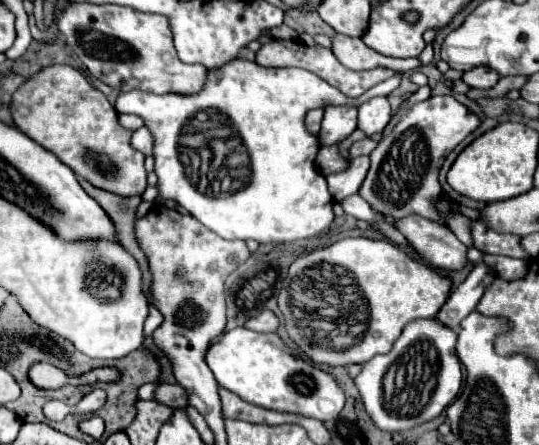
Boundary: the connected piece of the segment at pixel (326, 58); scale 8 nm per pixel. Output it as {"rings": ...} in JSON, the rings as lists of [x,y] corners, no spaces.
{"rings":[[[273,40],[273,42],[267,42],[261,46],[261,50],[257,52],[257,64],[261,66],[297,66],[297,68],[305,68],[313,74],[317,74],[319,78],[323,78],[325,82],[329,82],[331,86],[339,88],[343,94],[351,96],[351,98],[357,98],[361,96],[365,90],[369,90],[371,86],[379,84],[379,82],[385,82],[389,80],[391,76],[395,76],[393,70],[387,70],[387,68],[375,68],[375,70],[365,70],[365,72],[353,72],[349,68],[345,68],[331,50],[323,48],[323,46],[317,46],[317,48],[309,48],[305,44],[299,44],[299,42],[293,42],[293,40]]]}

